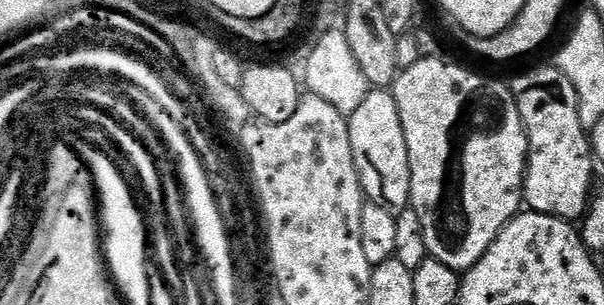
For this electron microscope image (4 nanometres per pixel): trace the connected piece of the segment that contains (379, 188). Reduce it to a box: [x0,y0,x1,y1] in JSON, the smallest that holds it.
[349,90,411,210]

